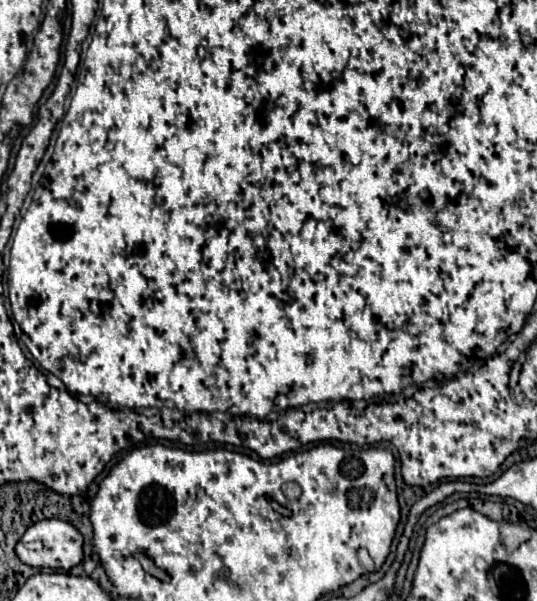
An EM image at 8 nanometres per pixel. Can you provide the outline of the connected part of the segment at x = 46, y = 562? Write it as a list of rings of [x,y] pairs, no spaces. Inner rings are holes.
[[[50,518],[32,524],[16,544],[16,554],[24,564],[34,568],[52,568],[68,572],[72,566],[82,562],[82,536],[64,520]],[[40,540],[42,550],[28,550],[26,544]]]

